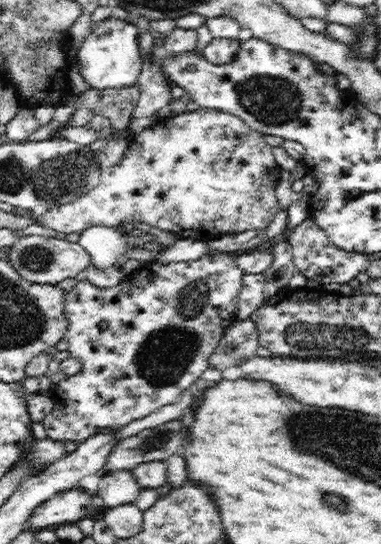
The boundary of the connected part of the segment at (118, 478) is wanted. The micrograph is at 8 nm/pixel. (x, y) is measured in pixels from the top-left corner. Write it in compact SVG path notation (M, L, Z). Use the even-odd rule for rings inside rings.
M127 471L106 475L106 477L101 478L99 485L97 501L107 510L136 505L138 497L142 493L142 489L134 479L134 476Z

